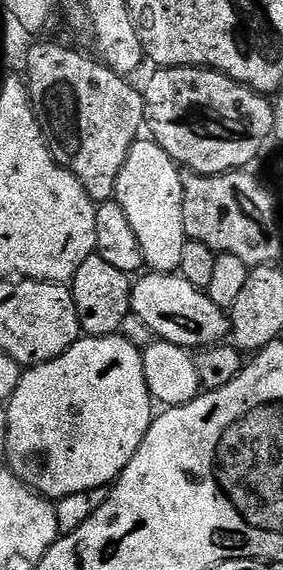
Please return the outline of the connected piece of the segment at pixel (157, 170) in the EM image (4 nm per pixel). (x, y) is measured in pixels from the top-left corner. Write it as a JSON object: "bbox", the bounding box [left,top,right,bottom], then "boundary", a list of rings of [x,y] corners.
{"bbox":[112,139,190,273],"boundary":[[[139,139],[127,151],[123,169],[115,174],[112,196],[127,211],[127,219],[139,239],[145,269],[155,273],[177,273],[183,247],[190,241],[183,223],[183,183],[185,177],[177,162],[152,139]]]}

